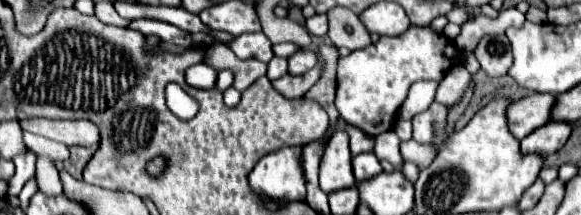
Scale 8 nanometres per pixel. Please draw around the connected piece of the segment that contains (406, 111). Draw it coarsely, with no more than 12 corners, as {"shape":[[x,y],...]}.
{"shape":[[419,81],[409,89],[401,117],[427,111],[439,81]]}

